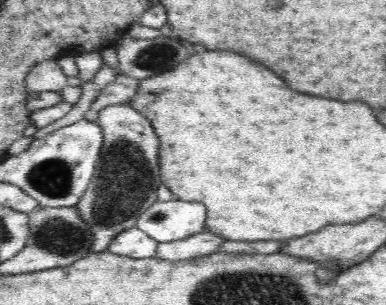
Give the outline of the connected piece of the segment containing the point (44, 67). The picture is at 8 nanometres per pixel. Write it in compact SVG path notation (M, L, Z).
M59 58L44 60L26 74L26 89L31 92L61 92L67 85L67 76L59 68Z

